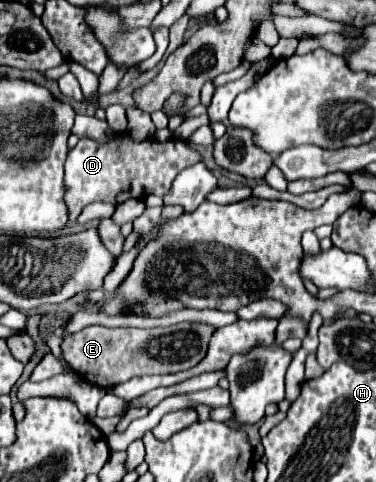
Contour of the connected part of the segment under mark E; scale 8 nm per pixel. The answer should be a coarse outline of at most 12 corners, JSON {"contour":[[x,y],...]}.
{"contour":[[89,325],[61,343],[97,387],[195,367],[209,325]]}

